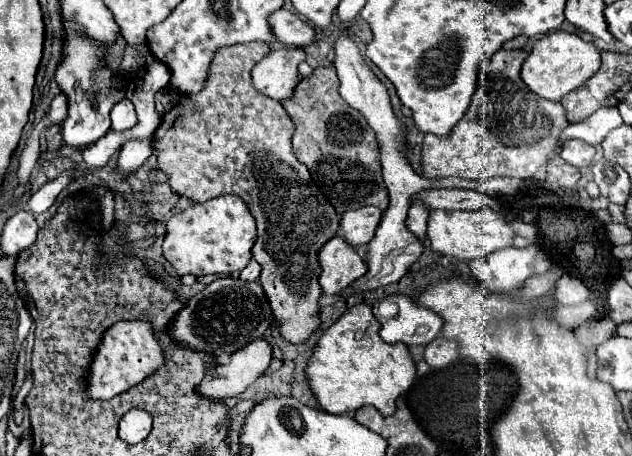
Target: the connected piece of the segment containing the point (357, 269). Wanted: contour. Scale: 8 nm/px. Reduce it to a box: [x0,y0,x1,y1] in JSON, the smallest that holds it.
[319,235,367,293]

